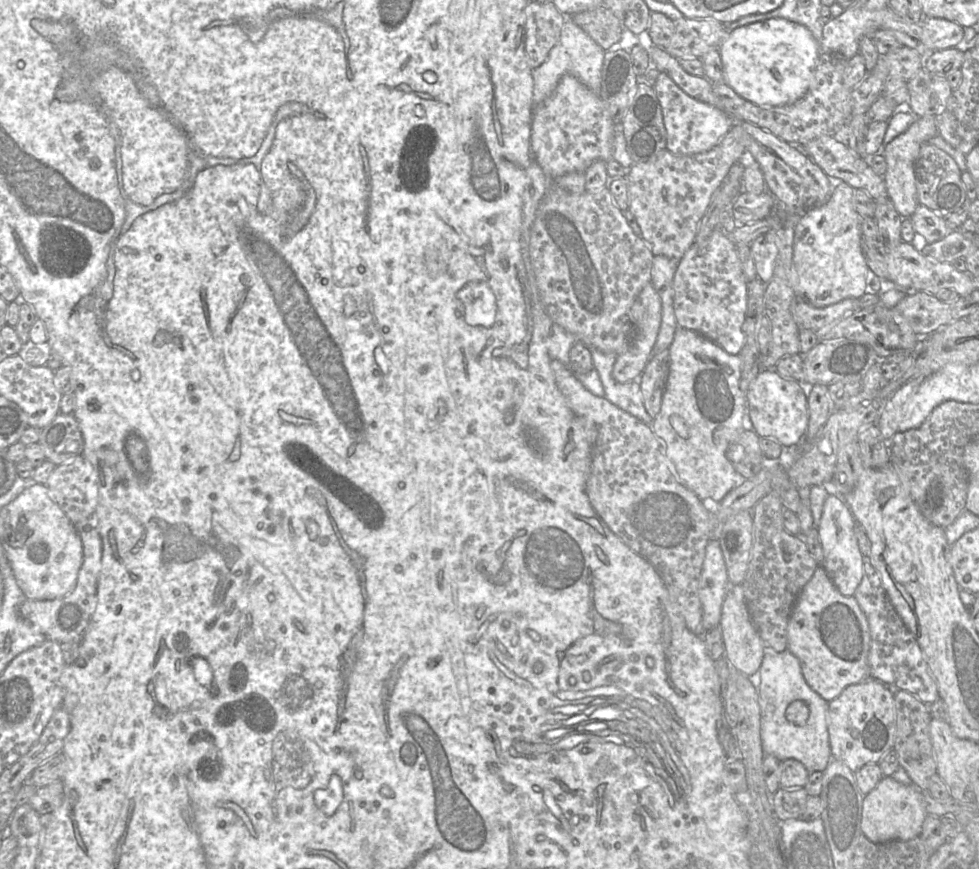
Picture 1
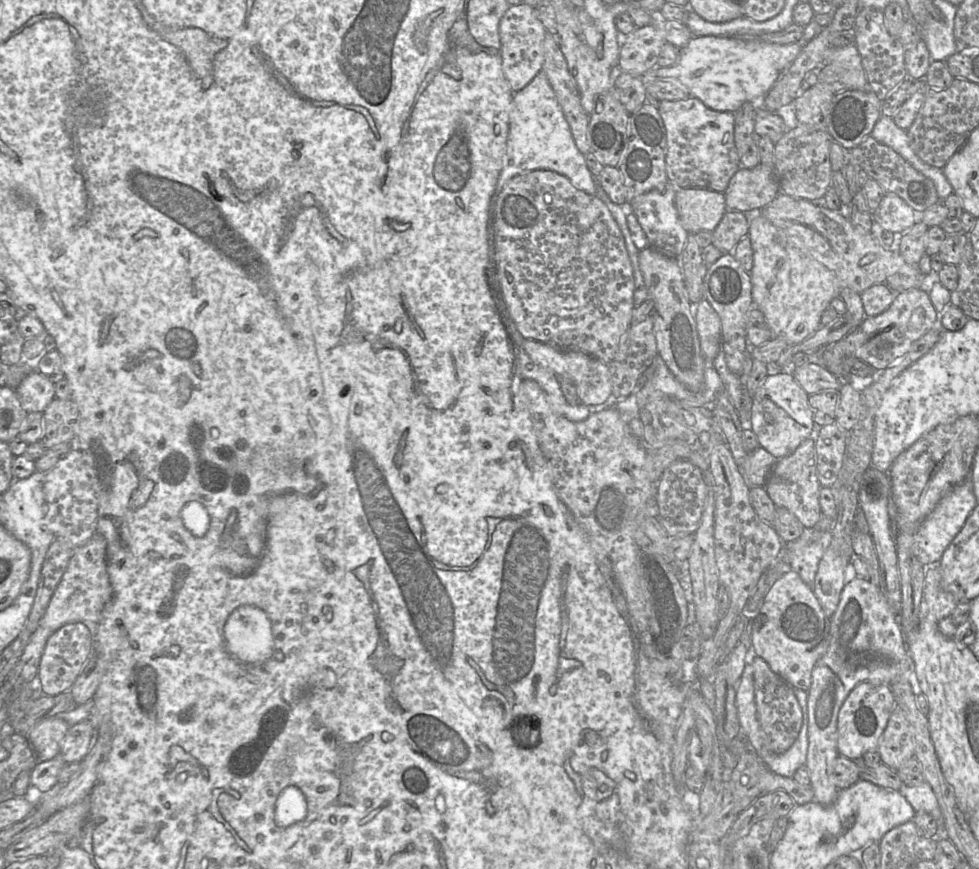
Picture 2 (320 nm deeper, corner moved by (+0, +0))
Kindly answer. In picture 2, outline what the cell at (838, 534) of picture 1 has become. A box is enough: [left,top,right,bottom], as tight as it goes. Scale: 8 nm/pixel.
[811,547,845,617]

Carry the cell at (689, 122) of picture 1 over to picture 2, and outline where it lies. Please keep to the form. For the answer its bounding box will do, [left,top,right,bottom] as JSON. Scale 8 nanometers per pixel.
[656,97,740,193]

